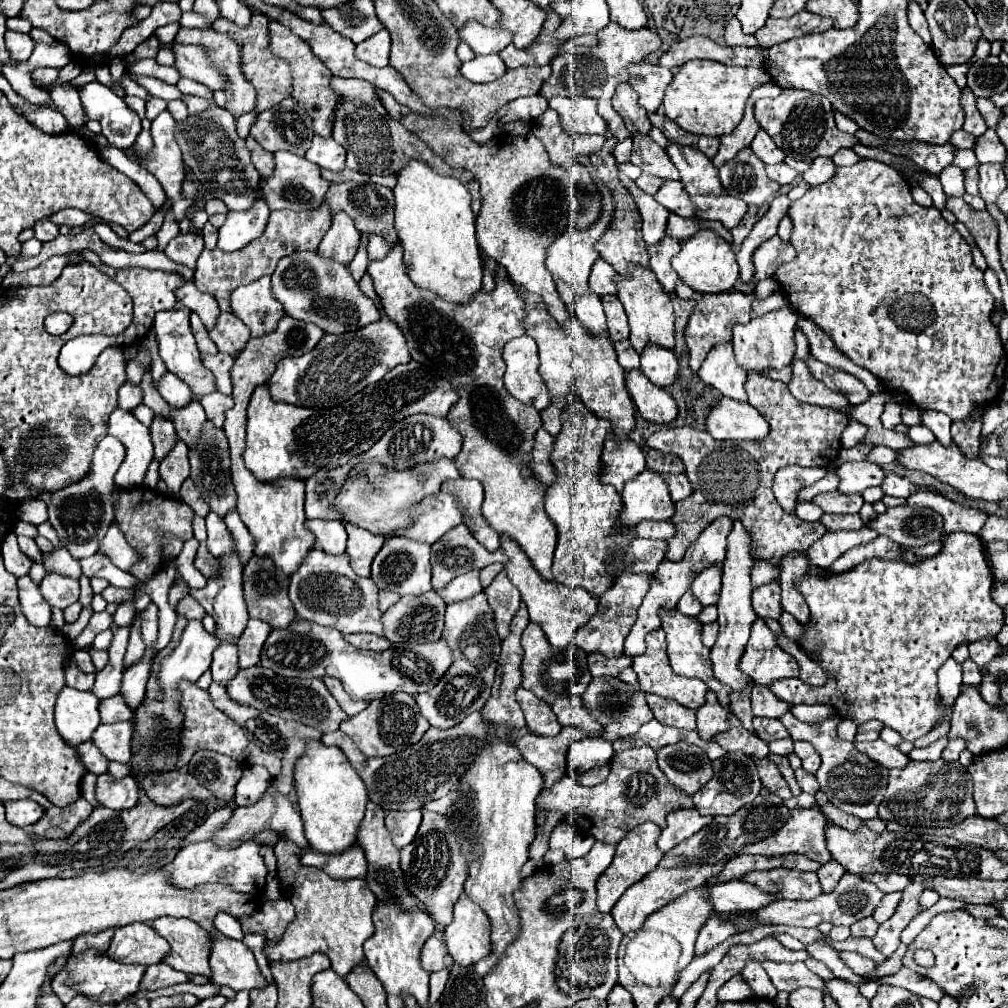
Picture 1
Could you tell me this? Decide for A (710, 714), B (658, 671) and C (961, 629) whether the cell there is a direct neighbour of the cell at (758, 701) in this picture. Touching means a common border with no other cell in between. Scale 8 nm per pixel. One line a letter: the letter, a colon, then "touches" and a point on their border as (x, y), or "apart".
A: apart
B: apart
C: touches (779, 697)

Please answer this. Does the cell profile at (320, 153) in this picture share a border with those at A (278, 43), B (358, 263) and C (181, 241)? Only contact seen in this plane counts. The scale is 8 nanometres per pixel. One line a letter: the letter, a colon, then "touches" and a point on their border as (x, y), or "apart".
A: touches (322, 135)
B: apart
C: apart

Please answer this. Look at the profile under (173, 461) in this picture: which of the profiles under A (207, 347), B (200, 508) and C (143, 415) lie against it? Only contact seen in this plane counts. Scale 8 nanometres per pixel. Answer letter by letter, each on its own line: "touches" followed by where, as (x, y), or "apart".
A: apart
B: touches (182, 485)
C: apart

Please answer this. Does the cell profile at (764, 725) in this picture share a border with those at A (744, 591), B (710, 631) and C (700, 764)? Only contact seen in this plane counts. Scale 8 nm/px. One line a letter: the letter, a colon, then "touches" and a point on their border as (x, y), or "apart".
A: touches (752, 724)
B: apart
C: apart

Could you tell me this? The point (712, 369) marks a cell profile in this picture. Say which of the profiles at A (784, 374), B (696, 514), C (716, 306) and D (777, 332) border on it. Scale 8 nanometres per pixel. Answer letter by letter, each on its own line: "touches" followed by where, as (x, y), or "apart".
A: apart
B: touches (745, 388)
C: touches (709, 351)
D: touches (736, 360)

